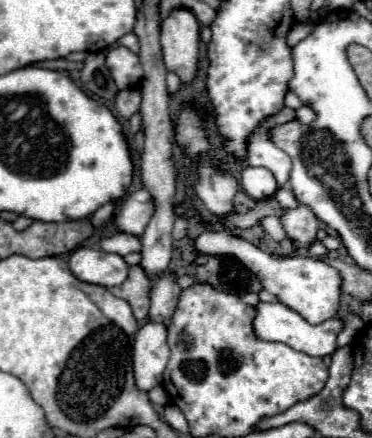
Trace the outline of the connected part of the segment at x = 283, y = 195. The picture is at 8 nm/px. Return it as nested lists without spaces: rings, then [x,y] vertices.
[[[282,186],[282,188],[276,192],[274,200],[276,200],[284,210],[292,210],[292,208],[300,206],[300,202],[294,198],[294,194],[290,192],[290,188],[288,188],[288,186]]]

